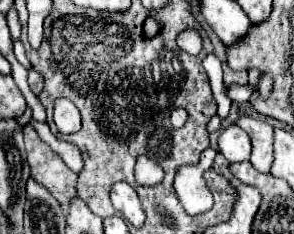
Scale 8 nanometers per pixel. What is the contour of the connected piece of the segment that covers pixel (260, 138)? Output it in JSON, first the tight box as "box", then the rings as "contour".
{"box":[237,115,273,173],"contour":[[[249,115],[239,117],[237,127],[241,127],[253,145],[251,151],[251,165],[261,171],[261,173],[269,173],[271,163],[273,163],[273,127],[267,125],[265,121],[253,119]]]}

